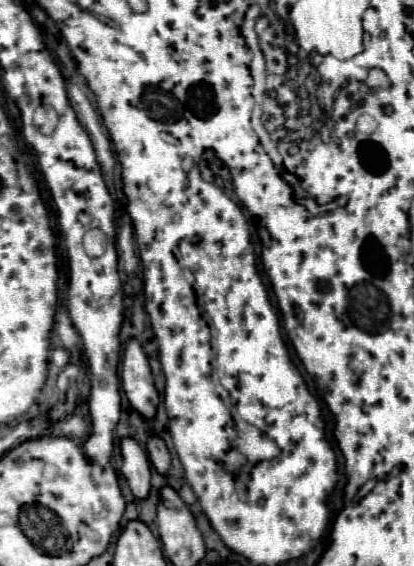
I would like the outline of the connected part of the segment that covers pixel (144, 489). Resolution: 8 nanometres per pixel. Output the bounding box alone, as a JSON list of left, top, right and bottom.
[122,439,152,499]

